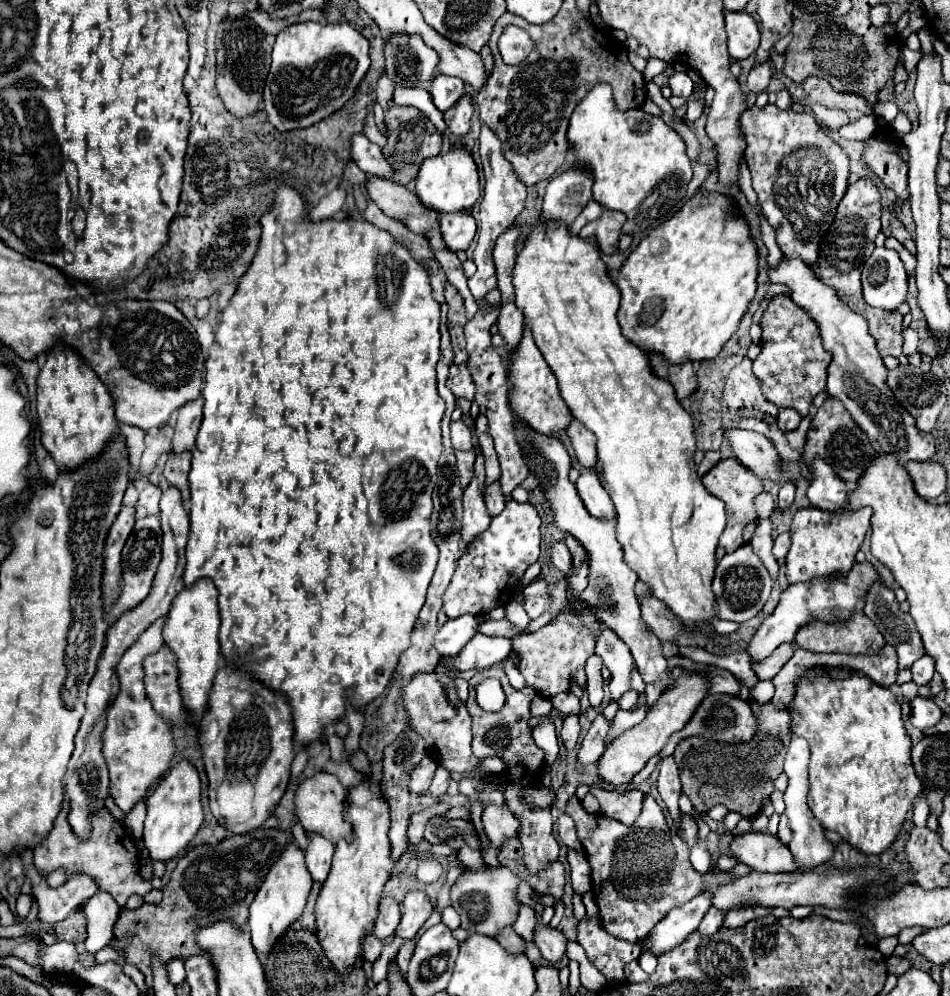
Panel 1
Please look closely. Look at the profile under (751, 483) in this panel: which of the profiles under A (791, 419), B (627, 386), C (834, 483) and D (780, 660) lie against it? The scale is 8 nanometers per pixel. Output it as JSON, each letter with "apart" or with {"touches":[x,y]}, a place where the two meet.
{"A":"apart","B":{"touches":[724,506]},"C":"apart","D":"apart"}

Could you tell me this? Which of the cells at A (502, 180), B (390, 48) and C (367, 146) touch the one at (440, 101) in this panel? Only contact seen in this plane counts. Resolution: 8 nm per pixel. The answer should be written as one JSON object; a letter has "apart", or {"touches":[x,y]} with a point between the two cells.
{"A":"apart","B":{"touches":[431,81]},"C":"apart"}

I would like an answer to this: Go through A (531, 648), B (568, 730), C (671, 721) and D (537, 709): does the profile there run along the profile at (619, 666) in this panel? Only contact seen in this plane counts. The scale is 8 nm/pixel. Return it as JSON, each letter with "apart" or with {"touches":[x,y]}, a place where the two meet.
{"A":{"touches":[595,638]},"B":"apart","C":"apart","D":"apart"}

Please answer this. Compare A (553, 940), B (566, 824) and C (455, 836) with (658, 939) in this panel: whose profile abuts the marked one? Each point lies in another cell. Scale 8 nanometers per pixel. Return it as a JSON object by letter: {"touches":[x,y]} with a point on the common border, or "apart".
{"A":"apart","B":"apart","C":"apart"}

